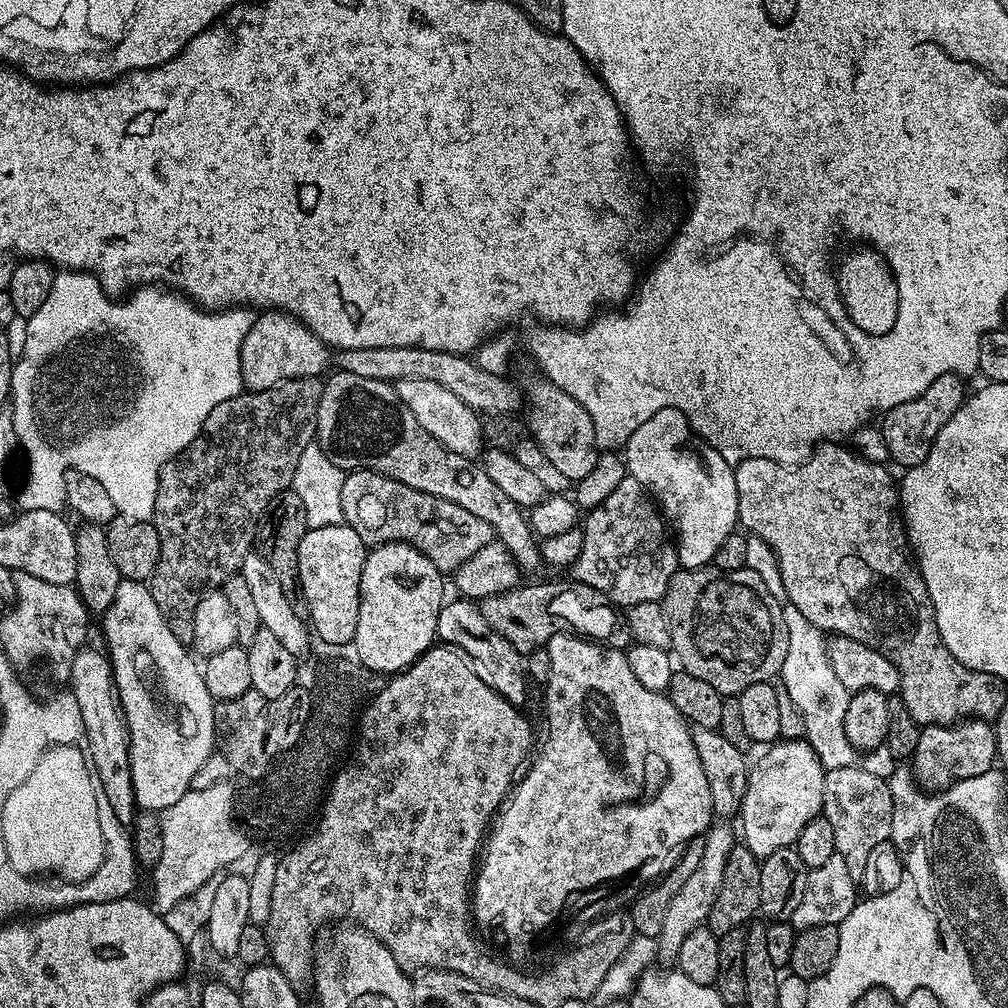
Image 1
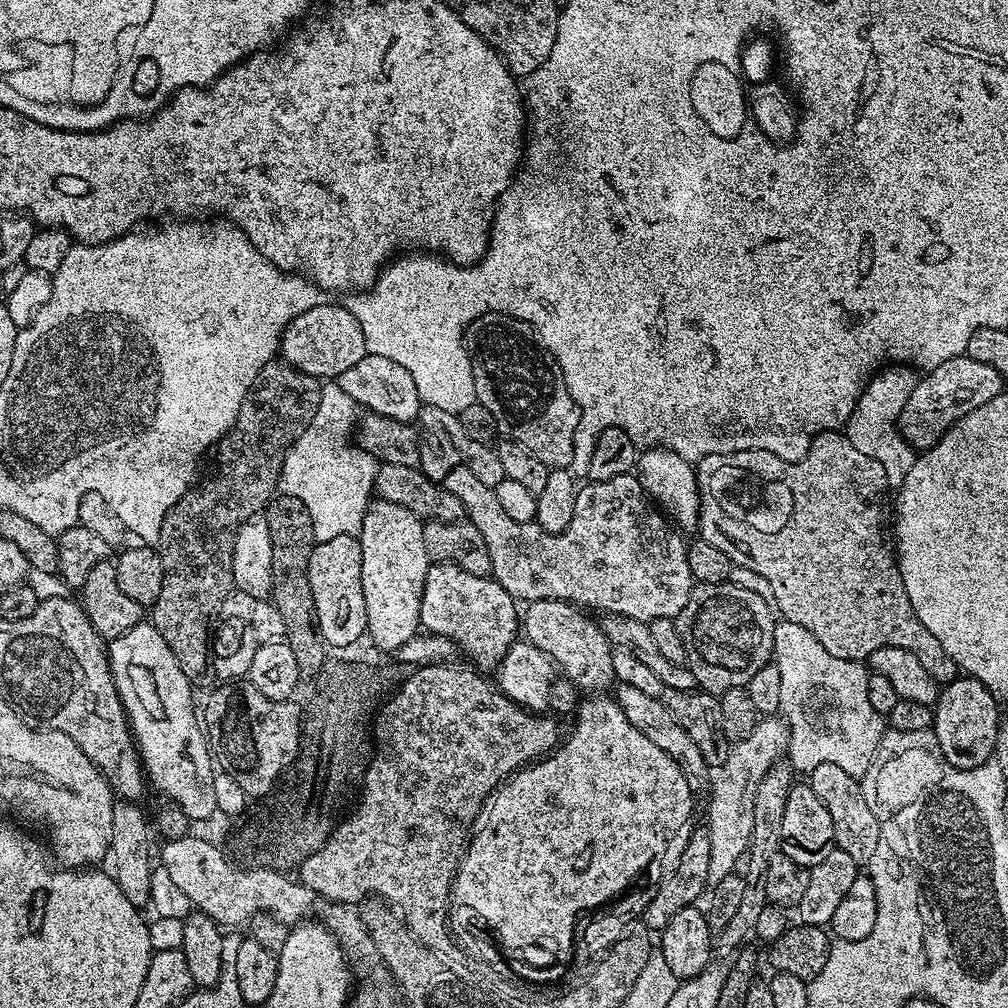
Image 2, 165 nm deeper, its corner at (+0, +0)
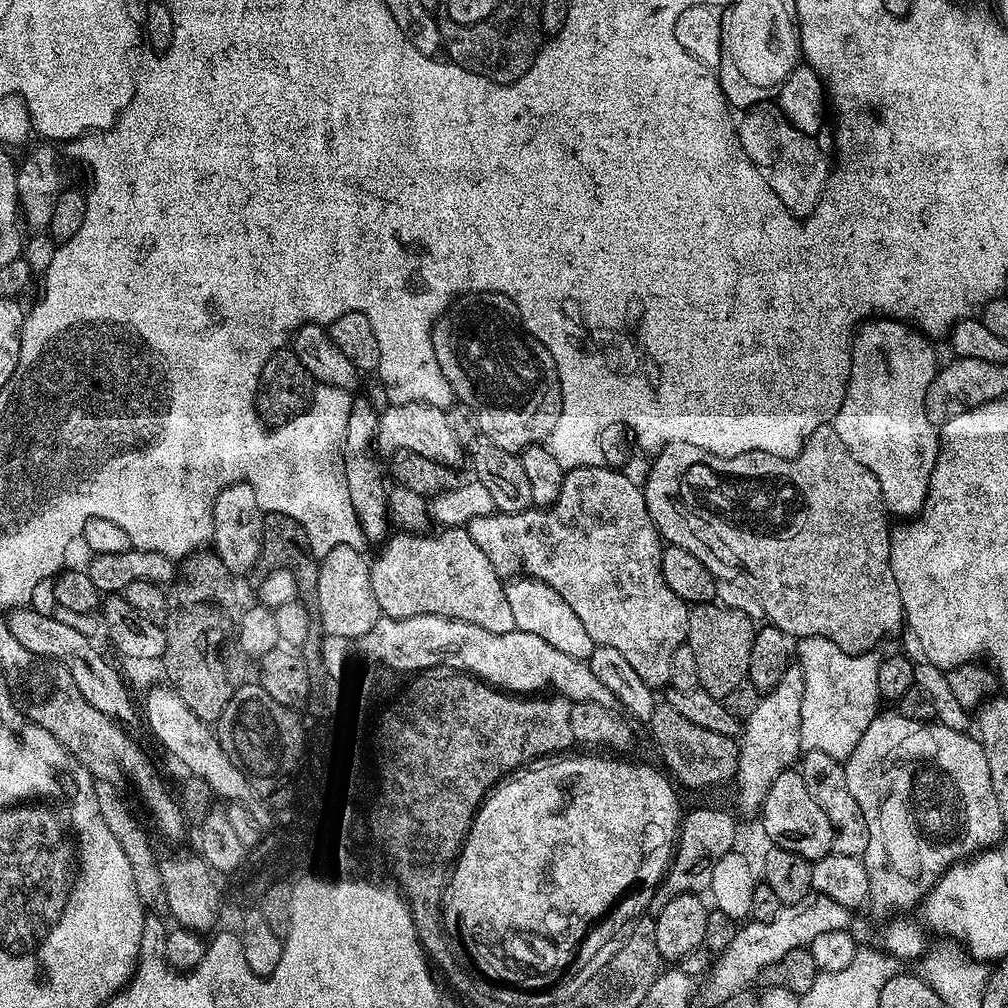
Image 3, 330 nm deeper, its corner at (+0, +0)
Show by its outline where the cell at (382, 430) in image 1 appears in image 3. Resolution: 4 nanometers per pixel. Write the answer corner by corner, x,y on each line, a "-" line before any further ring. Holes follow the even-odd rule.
607,466
569,468
564,473
558,498
546,508
530,507
525,512
493,512
490,516
474,518
468,525
474,546
490,558
497,576
519,578
531,576
546,582
550,590
558,590
582,618
586,634
602,646
614,646
634,666
642,682
653,690
664,690
670,685
670,662
674,650
688,639
689,605
685,604
662,578
662,556
665,545
660,531
646,510
644,489
623,471

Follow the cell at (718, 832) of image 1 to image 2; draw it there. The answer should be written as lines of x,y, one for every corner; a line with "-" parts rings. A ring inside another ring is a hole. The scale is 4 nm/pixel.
773,714
761,718
754,730
746,738
735,741
728,749
726,762
715,769
714,779
710,784
708,800
708,821
706,827
710,834
710,878
709,885
722,882
722,878
737,871
736,863
747,857
752,846
754,830
754,798
762,778
776,761
788,752
789,730
779,715

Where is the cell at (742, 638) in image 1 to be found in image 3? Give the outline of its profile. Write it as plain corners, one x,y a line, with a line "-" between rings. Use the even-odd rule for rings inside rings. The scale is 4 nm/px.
719,602
695,605
688,613
688,639
698,661
700,687
711,696
723,697
734,686
745,683
750,666
750,650
756,637
754,622
742,610
725,608

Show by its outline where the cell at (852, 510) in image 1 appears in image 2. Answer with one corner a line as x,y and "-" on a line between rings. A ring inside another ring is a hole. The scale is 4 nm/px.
837,430
817,434
812,440
810,450
801,460
783,460
778,458
778,454
770,454
770,450
742,450
730,454
710,454
699,461
698,468
703,475
704,472
708,475
706,491
702,496
704,501
710,502
706,516
708,520
714,522
714,532
718,524
724,534
724,538
716,538
718,550
722,550
722,554
732,559
735,567
754,570
762,574
766,582
770,582
771,603
783,619
798,622
798,626
810,630
810,634
814,634
814,638
818,638
818,642
822,642
822,646
826,646
826,650
830,650
834,658
864,662
870,654
874,654
874,650
882,646
898,646
902,650
910,650
910,654
914,654
914,658
918,658
918,662
922,662
922,666
926,666
926,670
930,670
930,674
938,682
956,679
958,669
954,658
950,658
950,654
942,650
942,642
938,642
938,638
934,638
934,634
930,634
930,630
922,626
918,614
914,614
914,606
910,606
906,586
902,586
902,574
894,555
894,500
890,492
888,496
890,477
888,471
882,466
882,462
865,454
863,448
854,446
843,431

